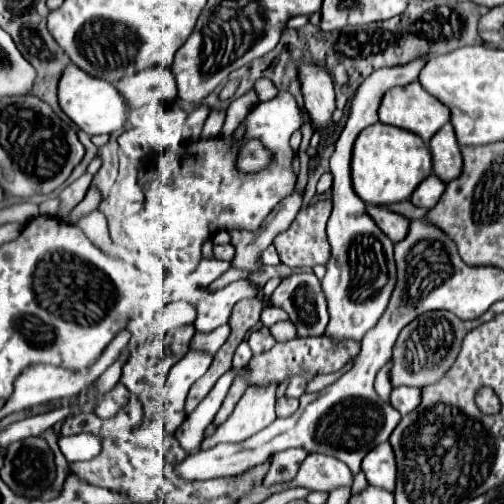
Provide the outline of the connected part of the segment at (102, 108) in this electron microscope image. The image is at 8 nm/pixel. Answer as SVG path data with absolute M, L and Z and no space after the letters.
M68 64L60 76L58 104L60 104L62 112L88 136L112 134L114 130L120 130L124 126L124 122L128 120L128 106L124 104L120 92L114 88L114 84L88 76L84 70L76 68L74 64Z

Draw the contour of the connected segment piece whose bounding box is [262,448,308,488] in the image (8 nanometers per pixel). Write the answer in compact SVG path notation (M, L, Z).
M292 448L292 450L284 450L284 452L272 456L270 468L268 468L262 484L270 488L272 484L292 480L292 476L296 476L296 472L298 472L306 454L308 452L304 452L302 448Z

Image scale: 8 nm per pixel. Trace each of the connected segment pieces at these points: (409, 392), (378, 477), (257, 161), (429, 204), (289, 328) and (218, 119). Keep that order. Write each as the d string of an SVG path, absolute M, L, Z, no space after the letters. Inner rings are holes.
M396 386L390 392L390 404L404 416L410 414L416 404L420 404L420 390L412 386Z
M388 442L372 448L362 460L362 472L372 486L386 488L392 492L396 486L396 462L392 456L392 446Z
M246 140L238 150L236 168L242 174L256 174L268 168L272 160L274 160L274 154L268 152L268 148L260 144L260 140Z
M428 176L426 180L422 180L422 184L412 192L410 196L410 202L414 206L420 206L420 208L434 208L436 206L436 200L440 200L440 192L444 192L444 182L436 180L436 176Z
M290 320L278 322L278 324L270 326L270 332L272 332L272 336L274 336L278 342L288 342L288 340L296 338L296 328L294 328L294 324L292 324Z
M210 112L204 122L200 138L216 138L220 134L222 124L224 124L224 112Z

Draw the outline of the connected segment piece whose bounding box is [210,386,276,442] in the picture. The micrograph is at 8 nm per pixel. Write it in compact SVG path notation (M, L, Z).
M250 386L240 398L230 418L210 436L210 442L244 442L256 432L264 430L276 420L276 386L254 388Z

